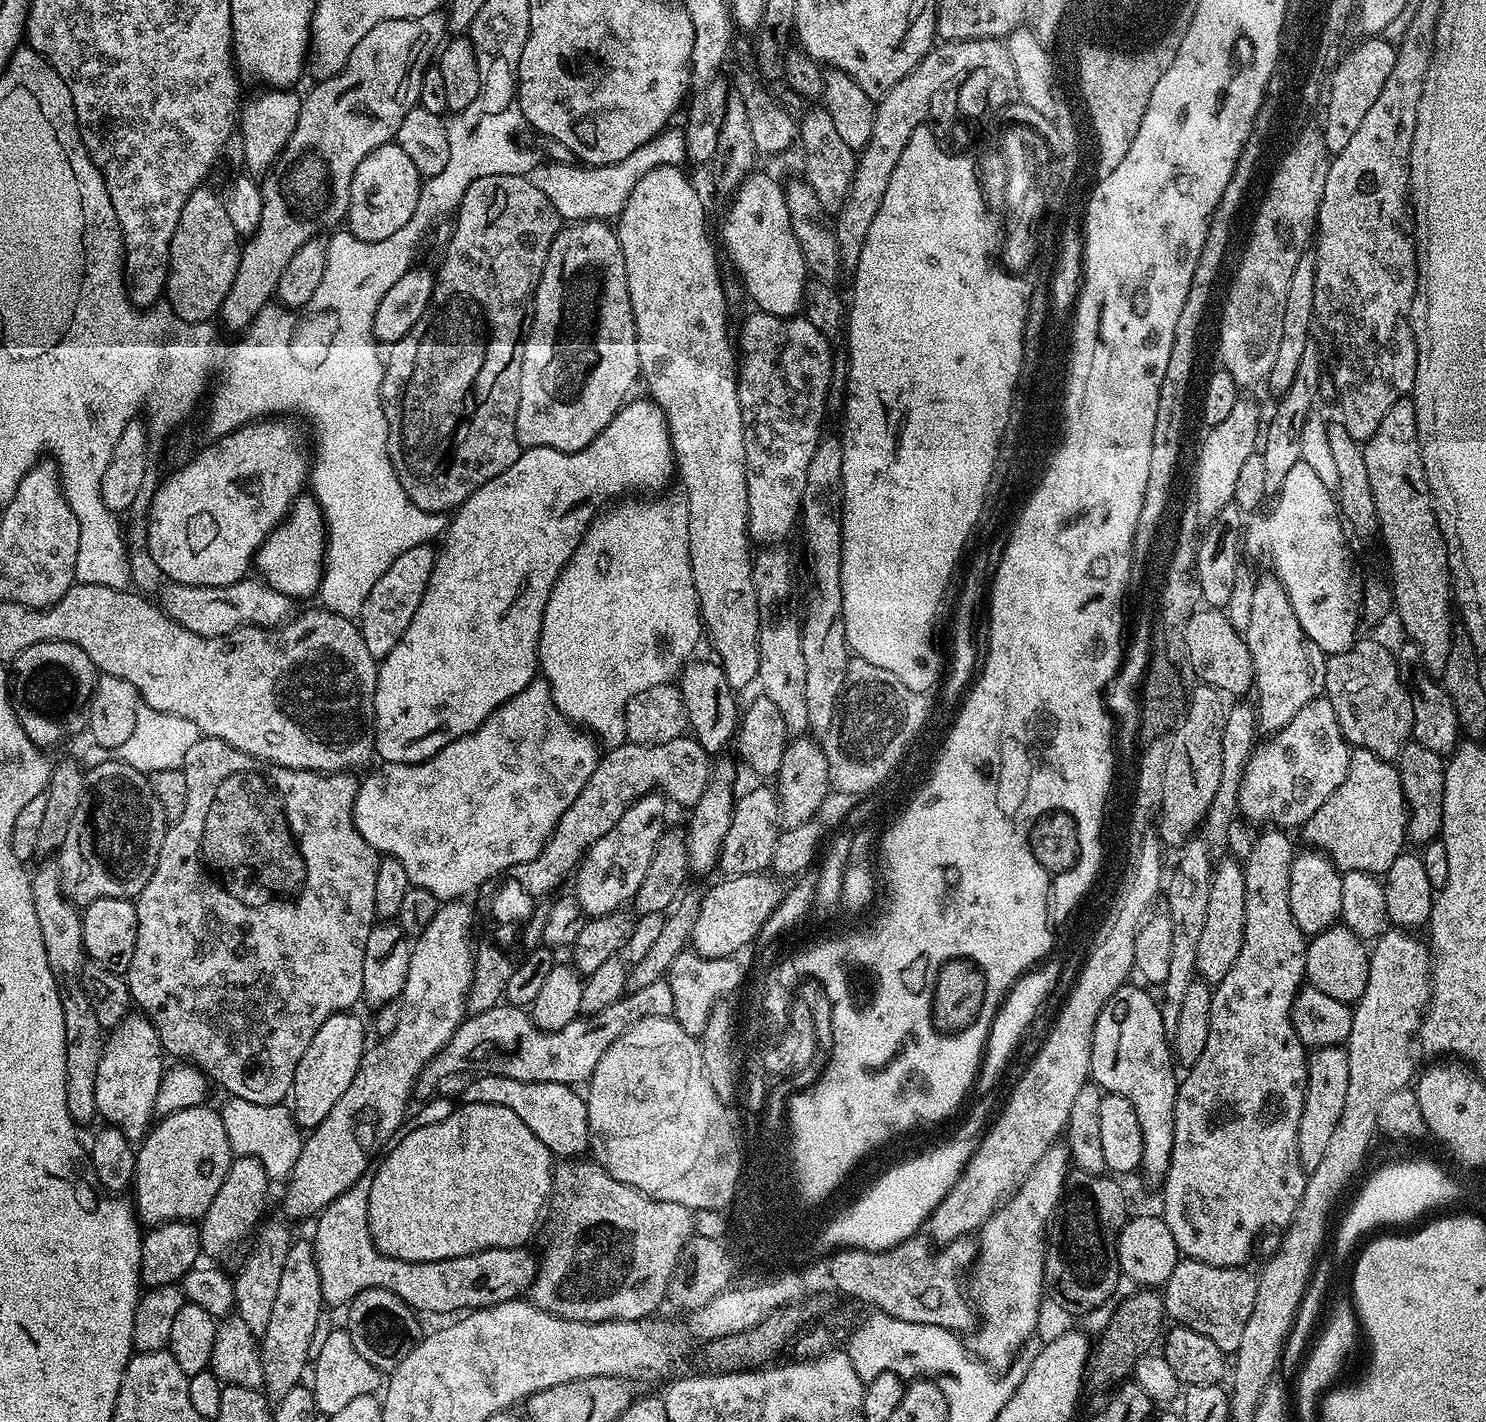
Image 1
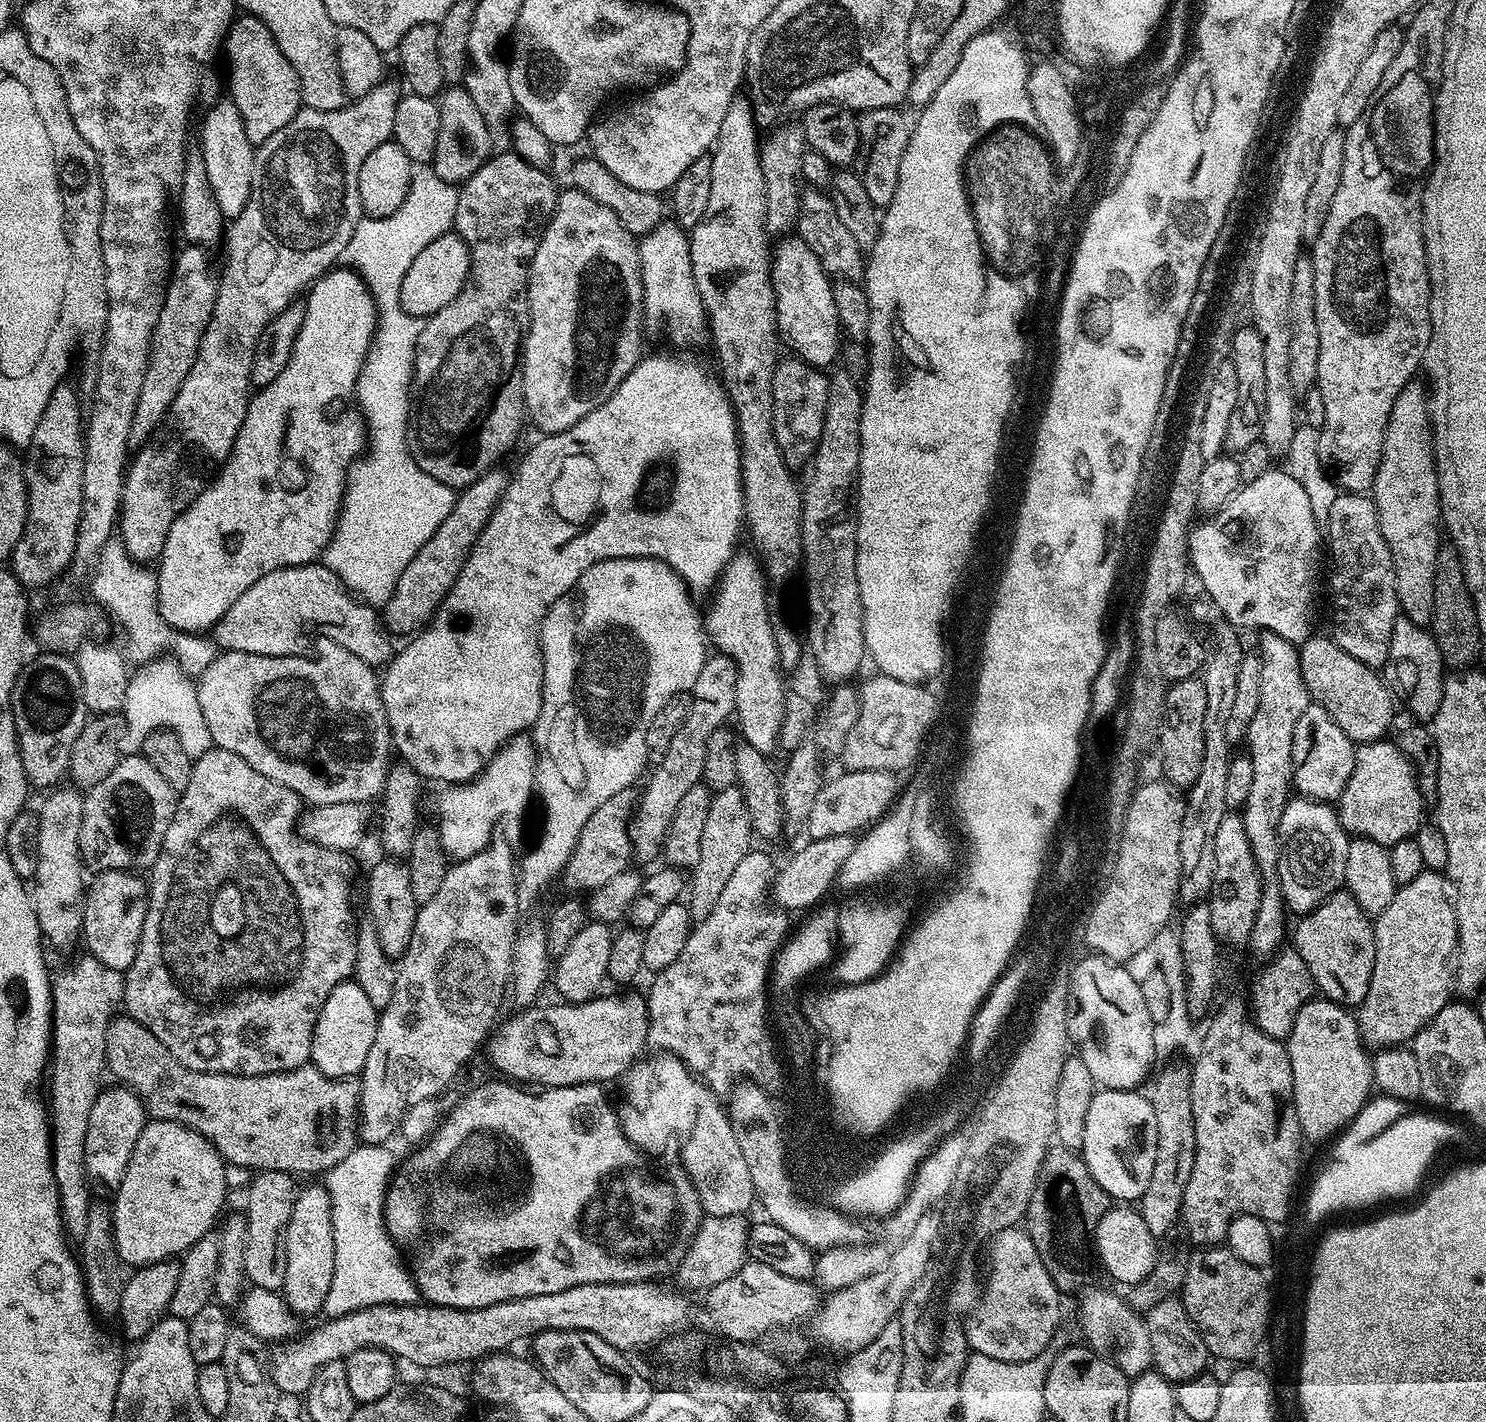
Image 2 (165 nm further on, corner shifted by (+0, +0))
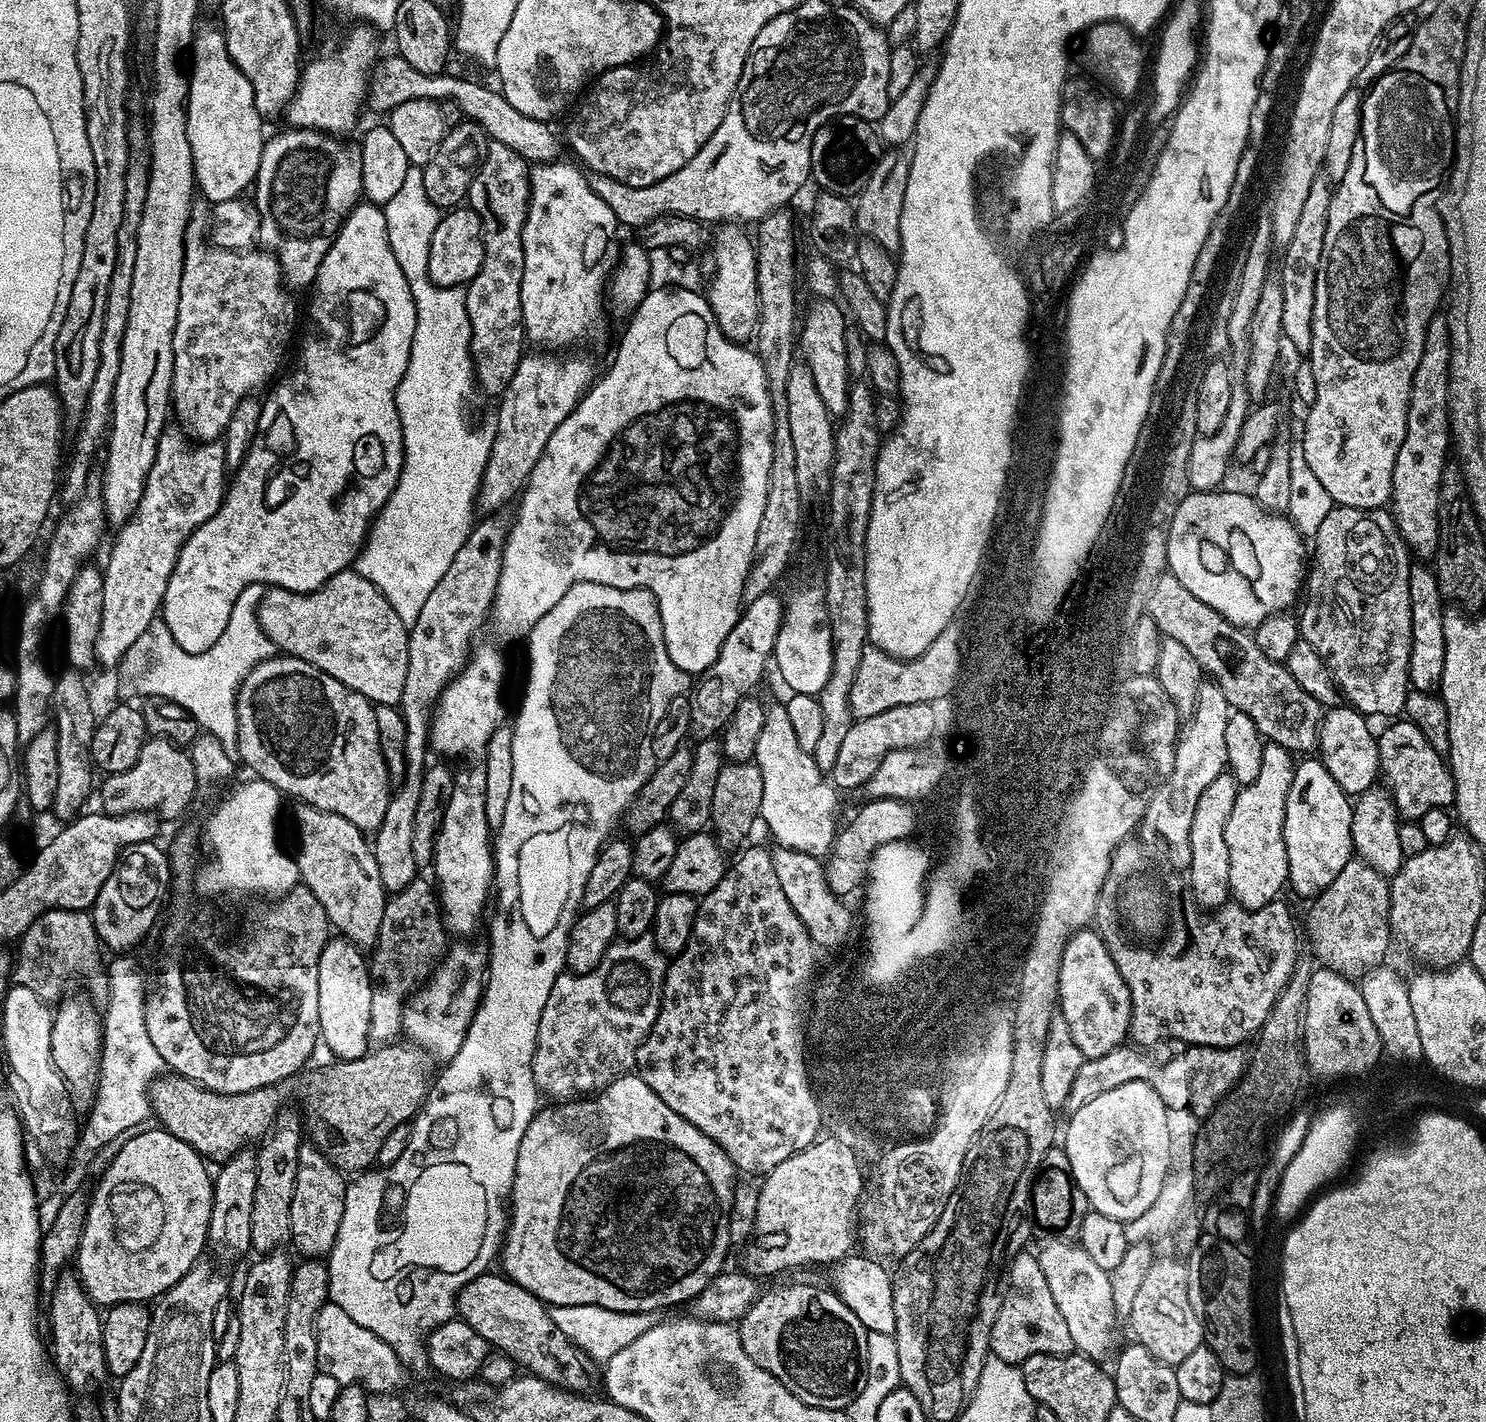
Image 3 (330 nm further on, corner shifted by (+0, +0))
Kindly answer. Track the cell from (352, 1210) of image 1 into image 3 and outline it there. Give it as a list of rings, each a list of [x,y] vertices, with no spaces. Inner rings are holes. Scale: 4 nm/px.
[[[639,1074],[620,1076],[611,1080],[605,1088],[599,1089],[587,1098],[567,1102],[556,1102],[553,1108],[541,1107],[522,1134],[516,1158],[516,1177],[512,1182],[510,1215],[506,1220],[506,1231],[502,1237],[503,1275],[513,1280],[522,1290],[534,1294],[545,1306],[598,1306],[620,1312],[644,1312],[668,1310],[675,1304],[687,1305],[710,1283],[717,1274],[725,1271],[724,1259],[728,1256],[730,1241],[725,1209],[720,1209],[716,1188],[708,1176],[733,1175],[732,1160],[713,1140],[706,1138],[690,1122],[686,1122]]]

